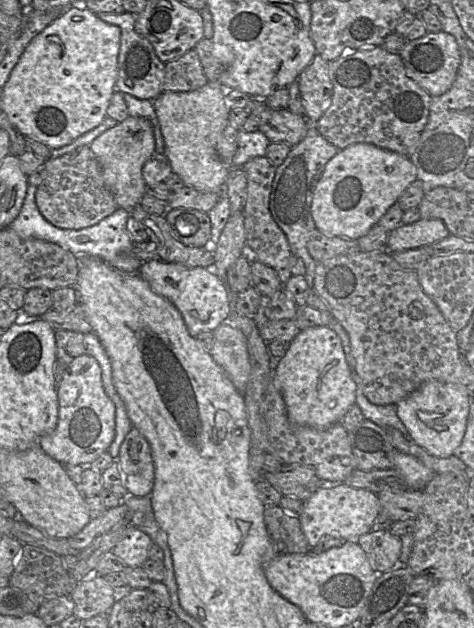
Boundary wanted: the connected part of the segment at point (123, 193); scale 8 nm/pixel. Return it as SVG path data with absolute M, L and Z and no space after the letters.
M129 116L125 121L99 135L90 144L90 149L100 164L104 183L117 206L131 214L132 209L140 204L145 194L143 166L155 152L155 137L151 122L142 117Z

